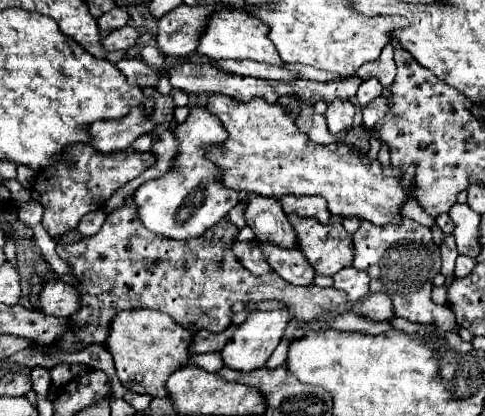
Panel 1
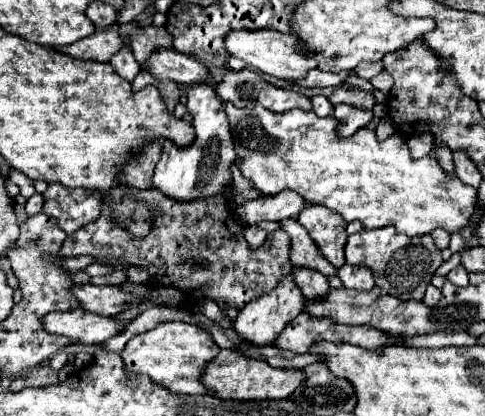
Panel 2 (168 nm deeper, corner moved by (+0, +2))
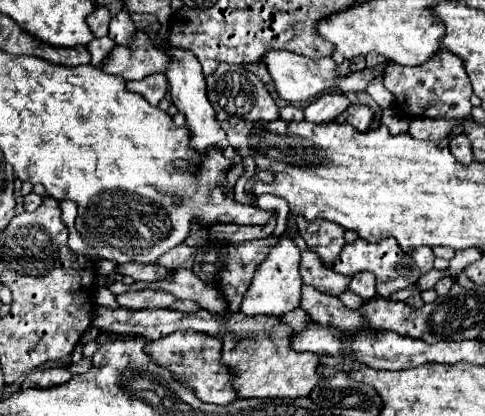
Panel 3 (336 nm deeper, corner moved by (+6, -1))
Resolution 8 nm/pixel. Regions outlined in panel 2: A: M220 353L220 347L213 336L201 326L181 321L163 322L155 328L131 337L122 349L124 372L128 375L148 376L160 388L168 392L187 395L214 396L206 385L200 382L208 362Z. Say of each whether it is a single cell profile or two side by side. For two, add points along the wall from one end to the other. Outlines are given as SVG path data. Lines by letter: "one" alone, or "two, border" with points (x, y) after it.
A: one

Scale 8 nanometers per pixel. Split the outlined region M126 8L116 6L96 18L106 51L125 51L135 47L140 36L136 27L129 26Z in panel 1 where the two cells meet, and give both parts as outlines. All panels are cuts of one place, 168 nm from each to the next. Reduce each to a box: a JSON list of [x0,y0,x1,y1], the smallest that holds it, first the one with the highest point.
[[96,6,130,38],[102,24,140,51]]

